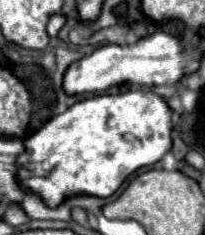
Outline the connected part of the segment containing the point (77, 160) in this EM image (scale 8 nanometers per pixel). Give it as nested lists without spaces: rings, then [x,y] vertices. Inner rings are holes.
[[[145,88],[81,100],[25,140],[27,150],[17,158],[17,178],[23,188],[39,192],[49,206],[59,206],[73,194],[107,198],[129,174],[159,162],[171,150],[171,116],[165,98]],[[33,166],[45,168],[47,176],[35,178]]]

